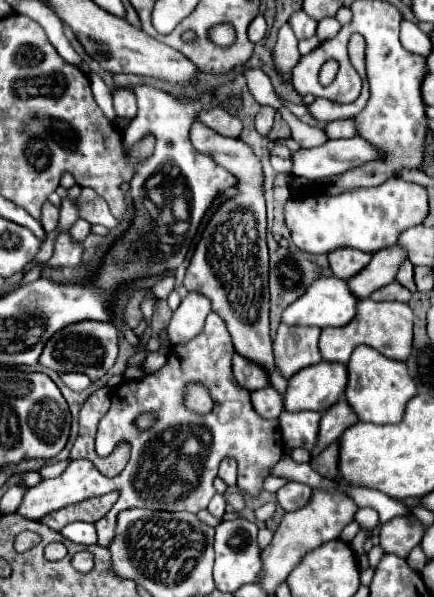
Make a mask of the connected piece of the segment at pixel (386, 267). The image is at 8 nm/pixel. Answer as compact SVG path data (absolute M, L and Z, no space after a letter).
M402 245L386 247L386 249L378 251L378 253L374 253L372 261L358 275L348 279L346 283L348 283L350 291L354 291L354 295L358 299L366 299L378 287L384 287L384 285L396 281L398 267L406 259L408 259L408 251Z

